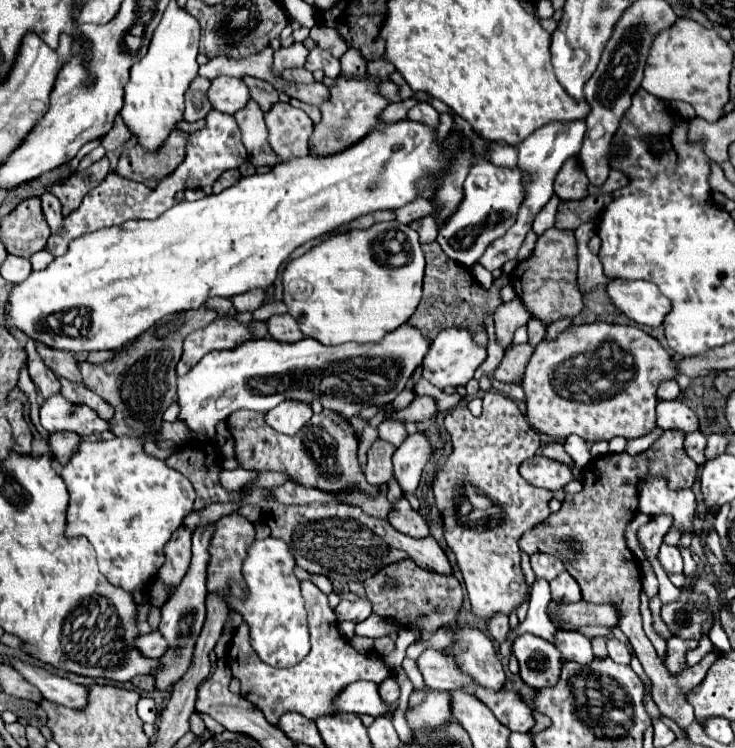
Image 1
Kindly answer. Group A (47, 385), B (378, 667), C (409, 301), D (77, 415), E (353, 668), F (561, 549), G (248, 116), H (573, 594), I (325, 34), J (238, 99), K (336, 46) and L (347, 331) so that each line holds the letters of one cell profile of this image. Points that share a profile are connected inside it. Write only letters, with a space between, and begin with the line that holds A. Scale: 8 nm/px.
A
B E
C L
D
F
G
H
I K
J

